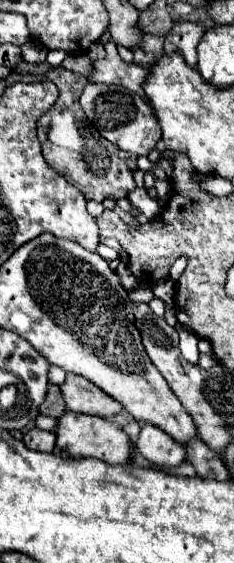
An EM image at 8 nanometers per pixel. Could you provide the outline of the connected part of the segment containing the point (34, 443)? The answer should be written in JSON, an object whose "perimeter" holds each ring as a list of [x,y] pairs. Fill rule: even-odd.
{"perimeter":[[[29,429],[25,435],[23,435],[23,443],[29,447],[29,449],[35,449],[35,451],[43,451],[43,453],[51,453],[53,447],[55,447],[55,433],[53,431],[39,431],[39,429]]]}

